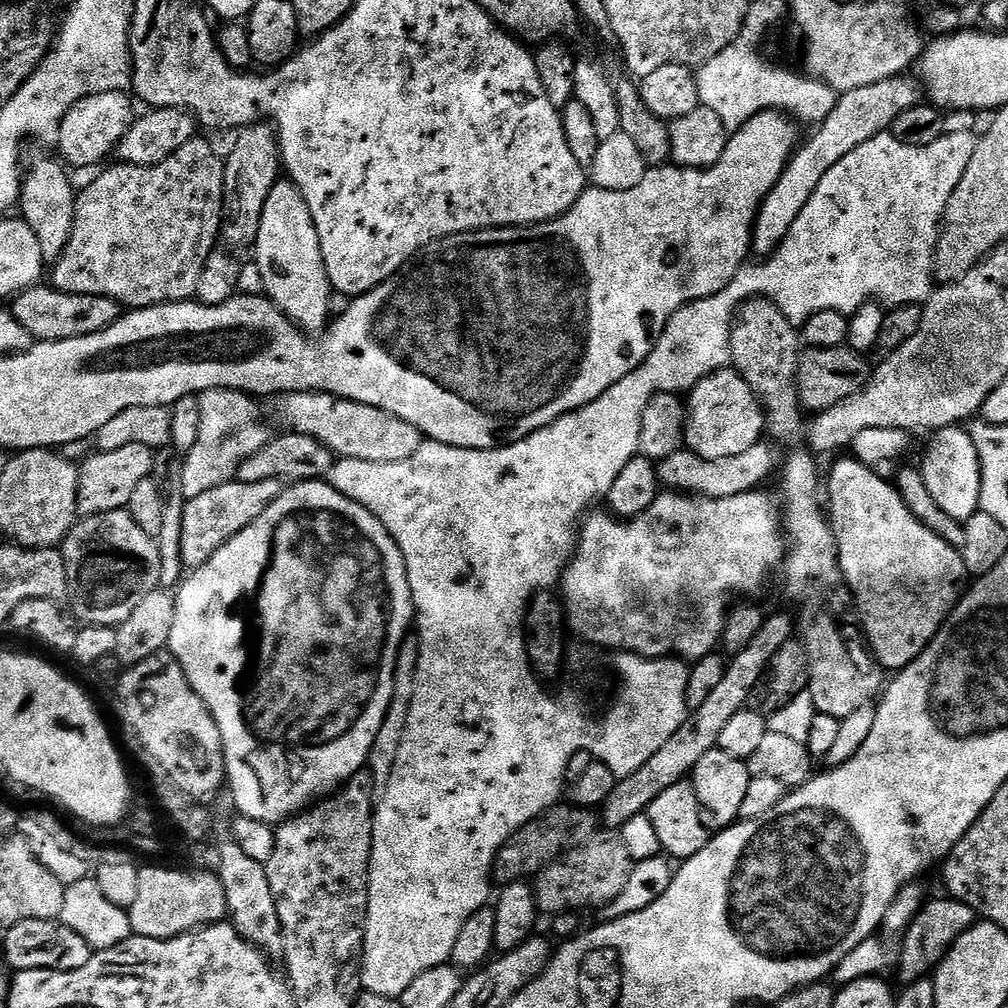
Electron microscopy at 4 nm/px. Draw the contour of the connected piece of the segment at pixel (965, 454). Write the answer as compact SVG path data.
M953 426L950 428L937 428L931 433L932 441L928 444L928 449L924 452L924 461L918 464L922 478L926 478L926 486L950 514L950 518L965 522L976 512L980 511L980 487L982 478L980 477L980 459L978 450L974 446L974 438L971 431L964 426Z

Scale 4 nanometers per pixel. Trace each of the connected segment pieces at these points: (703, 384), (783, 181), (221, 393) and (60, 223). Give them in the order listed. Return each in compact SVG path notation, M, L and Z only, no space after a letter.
M735 367L718 368L714 374L702 377L686 396L686 423L684 425L684 443L687 451L695 456L701 456L707 460L718 458L734 458L734 454L742 454L750 450L750 446L761 443L760 436L766 429L766 413L760 399L754 394Z
M901 74L884 79L874 86L858 86L858 90L839 93L834 110L830 110L827 118L820 121L813 131L817 132L793 151L774 190L770 190L770 194L760 204L760 213L752 227L752 252L755 255L760 255L760 258L772 256L786 234L790 234L798 214L802 214L802 206L806 206L814 190L818 190L818 182L822 182L822 178L826 178L828 171L838 162L842 162L846 154L889 131L893 122L906 110L921 103L920 98L924 96L921 83L910 77Z
M219 388L199 393L202 410L201 429L198 430L198 442L183 457L182 494L185 501L198 498L198 494L206 494L206 490L214 490L214 486L222 486L236 479L236 472L270 439L270 431L260 417L260 408L255 399L246 392L235 392L229 388Z
M59 159L56 160L38 161L29 170L28 177L26 172L20 184L18 212L37 234L39 245L42 246L42 258L46 262L54 262L66 250L66 242L70 242L77 197L69 169Z

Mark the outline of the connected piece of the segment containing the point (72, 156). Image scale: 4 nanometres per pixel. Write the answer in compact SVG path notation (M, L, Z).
M107 92L90 94L90 98L82 98L82 102L75 104L60 123L58 149L63 163L73 169L103 165L103 160L115 153L116 147L130 130L134 119L131 99L133 97L128 92Z

